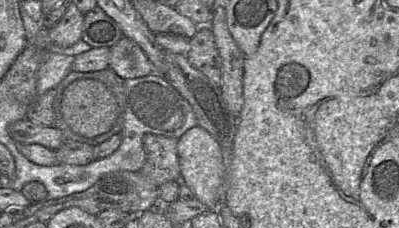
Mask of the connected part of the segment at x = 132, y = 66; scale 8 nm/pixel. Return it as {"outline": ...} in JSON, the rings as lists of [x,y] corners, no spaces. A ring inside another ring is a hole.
{"outline":[[[122,36],[110,47],[109,67],[123,79],[147,76],[154,72],[149,58],[132,39]]]}

